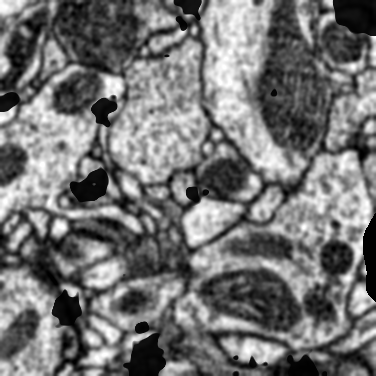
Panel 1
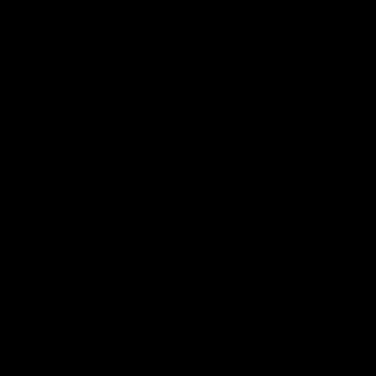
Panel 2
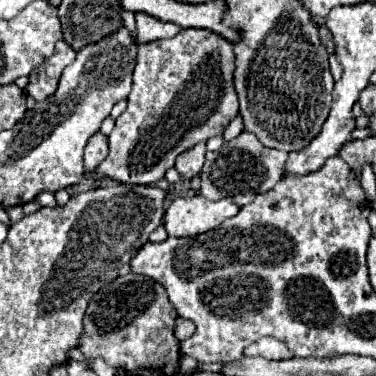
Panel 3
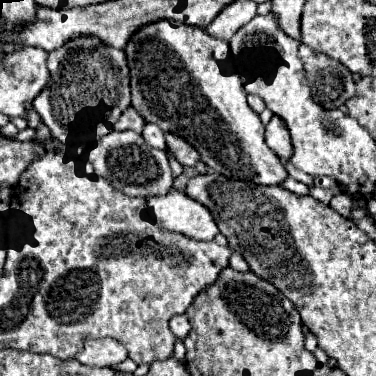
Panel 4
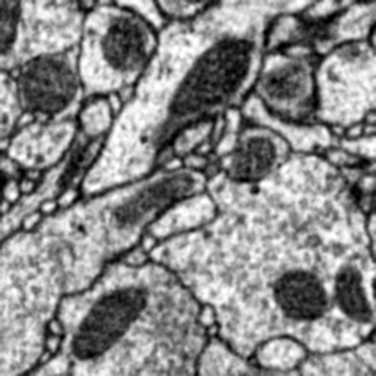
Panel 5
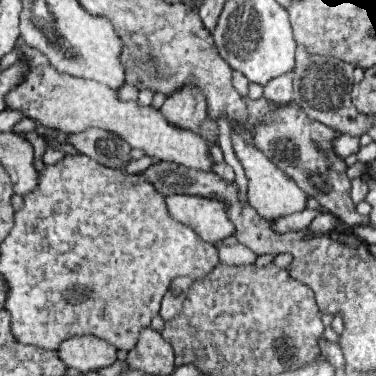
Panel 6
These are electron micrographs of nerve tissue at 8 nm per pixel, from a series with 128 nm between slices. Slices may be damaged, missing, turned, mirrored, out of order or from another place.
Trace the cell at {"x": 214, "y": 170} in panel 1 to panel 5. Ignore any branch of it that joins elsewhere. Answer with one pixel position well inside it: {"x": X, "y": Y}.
{"x": 260, "y": 152}

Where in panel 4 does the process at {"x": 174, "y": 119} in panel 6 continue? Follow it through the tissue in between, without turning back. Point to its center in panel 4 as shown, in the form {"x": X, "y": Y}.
{"x": 186, "y": 156}

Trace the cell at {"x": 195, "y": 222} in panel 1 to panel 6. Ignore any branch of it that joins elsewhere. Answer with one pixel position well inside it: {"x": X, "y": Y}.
{"x": 208, "y": 218}

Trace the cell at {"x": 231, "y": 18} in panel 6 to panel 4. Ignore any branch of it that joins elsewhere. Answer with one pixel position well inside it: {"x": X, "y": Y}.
{"x": 327, "y": 143}

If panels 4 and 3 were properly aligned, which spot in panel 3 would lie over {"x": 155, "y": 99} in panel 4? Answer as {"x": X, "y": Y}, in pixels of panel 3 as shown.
{"x": 220, "y": 99}

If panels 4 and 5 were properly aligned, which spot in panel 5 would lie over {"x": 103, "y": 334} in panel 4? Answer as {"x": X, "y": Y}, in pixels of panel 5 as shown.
{"x": 272, "y": 334}

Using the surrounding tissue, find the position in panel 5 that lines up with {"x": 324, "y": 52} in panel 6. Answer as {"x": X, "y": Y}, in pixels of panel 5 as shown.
{"x": 51, "y": 52}

